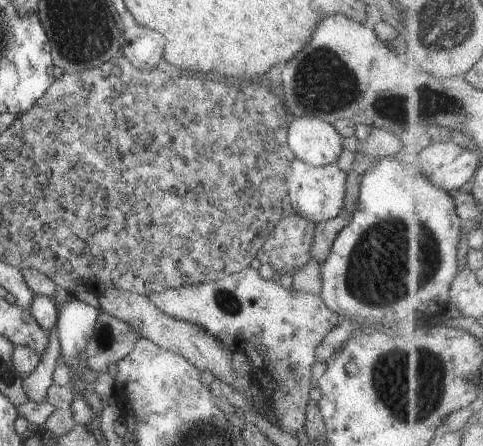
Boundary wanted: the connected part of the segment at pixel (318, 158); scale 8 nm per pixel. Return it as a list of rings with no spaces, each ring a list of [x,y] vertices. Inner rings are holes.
[[[292,117],[287,128],[293,155],[312,166],[335,163],[343,149],[342,139],[330,123],[318,117]]]

